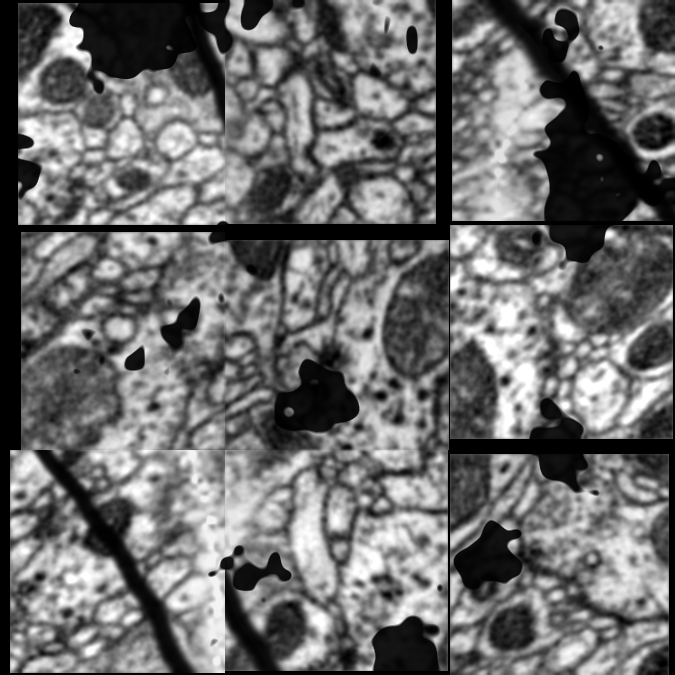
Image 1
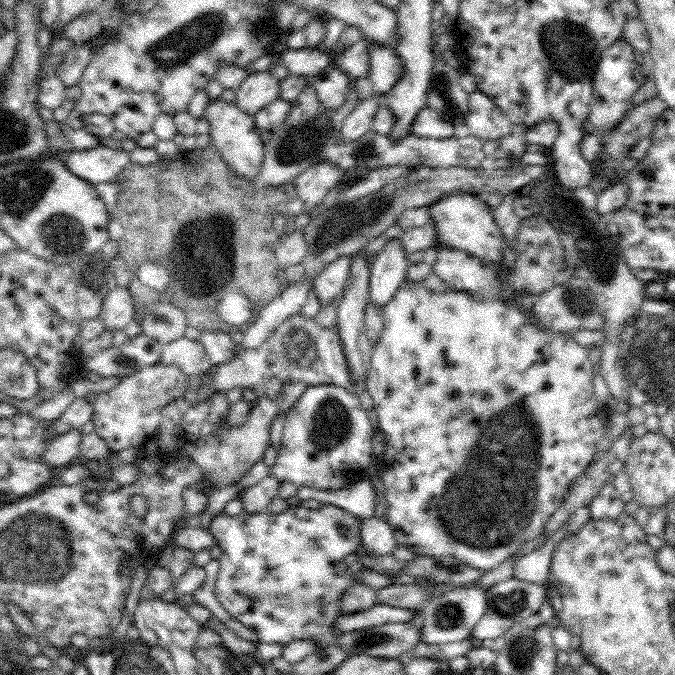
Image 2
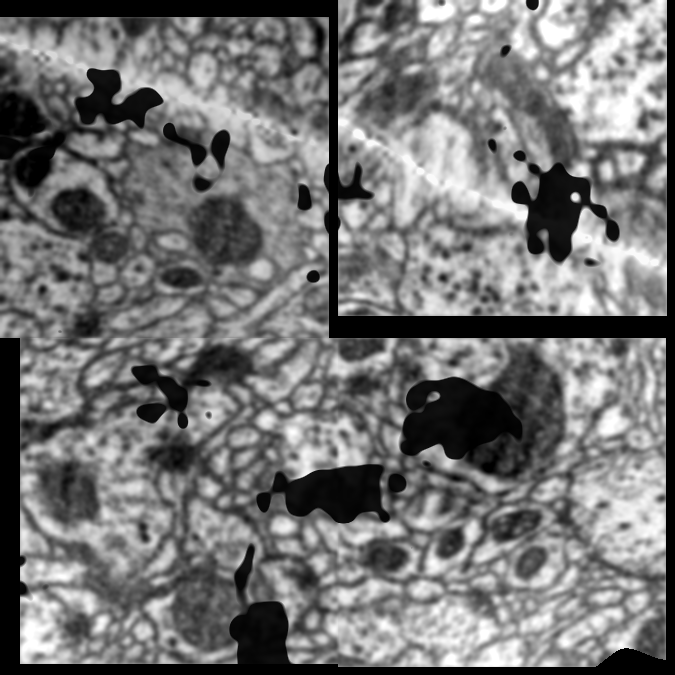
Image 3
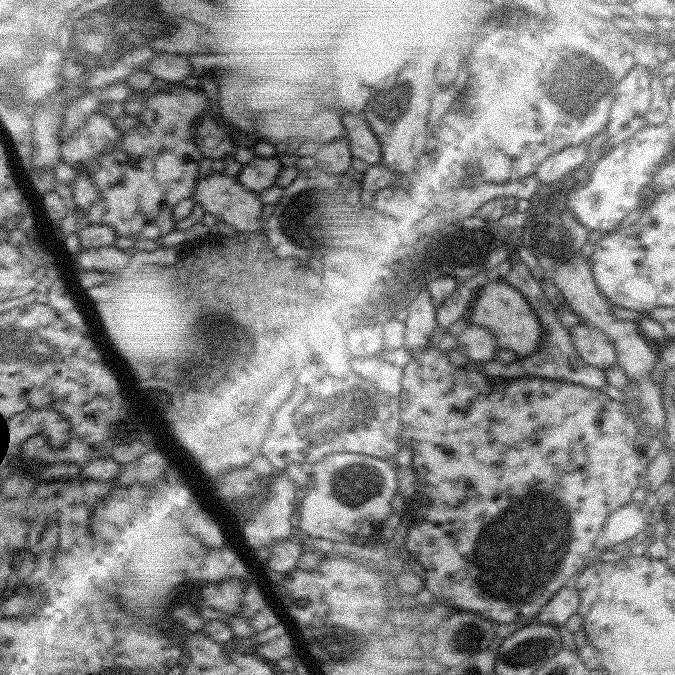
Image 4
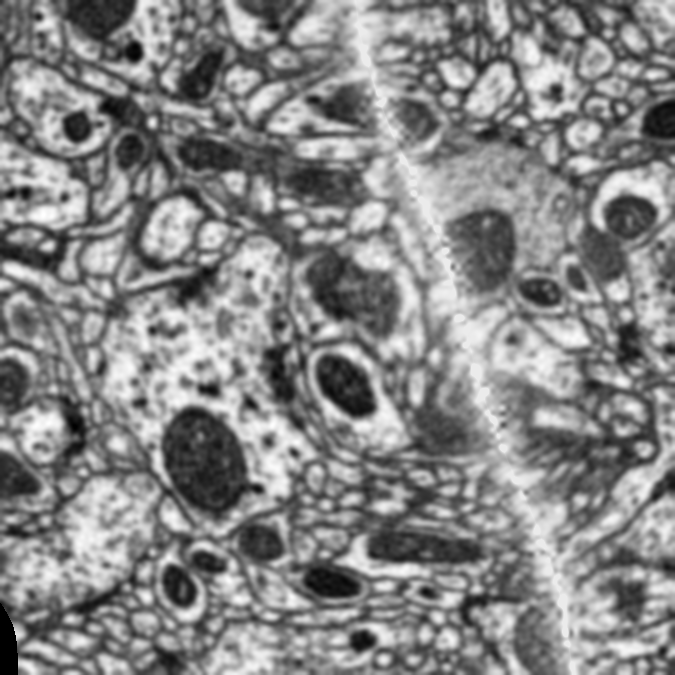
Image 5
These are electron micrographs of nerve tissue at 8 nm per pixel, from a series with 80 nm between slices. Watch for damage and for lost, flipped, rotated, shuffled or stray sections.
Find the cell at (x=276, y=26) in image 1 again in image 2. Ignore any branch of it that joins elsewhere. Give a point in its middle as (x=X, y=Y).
(x=377, y=22)

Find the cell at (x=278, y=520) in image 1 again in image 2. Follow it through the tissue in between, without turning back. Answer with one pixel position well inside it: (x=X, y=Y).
(x=332, y=280)

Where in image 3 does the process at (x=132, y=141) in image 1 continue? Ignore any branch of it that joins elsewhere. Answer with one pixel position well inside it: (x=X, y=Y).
(x=137, y=272)

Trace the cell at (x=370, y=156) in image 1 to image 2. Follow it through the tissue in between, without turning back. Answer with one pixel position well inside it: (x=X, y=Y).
(x=302, y=141)

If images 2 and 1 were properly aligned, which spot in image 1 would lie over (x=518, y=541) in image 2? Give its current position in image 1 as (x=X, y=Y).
(x=476, y=516)

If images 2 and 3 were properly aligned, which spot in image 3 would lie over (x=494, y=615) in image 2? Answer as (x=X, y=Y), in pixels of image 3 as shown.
(x=502, y=539)

